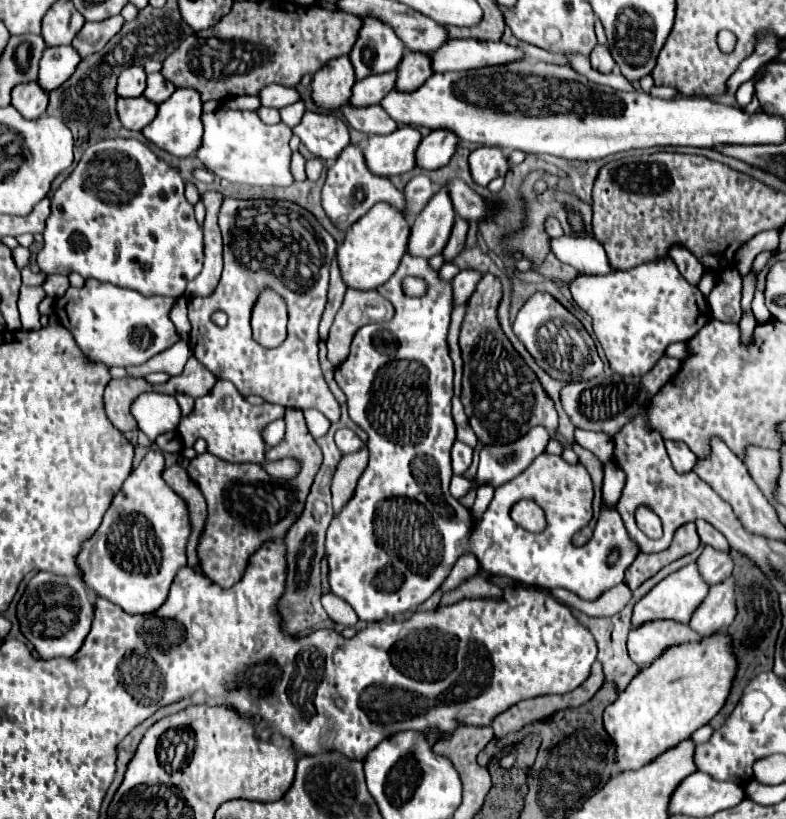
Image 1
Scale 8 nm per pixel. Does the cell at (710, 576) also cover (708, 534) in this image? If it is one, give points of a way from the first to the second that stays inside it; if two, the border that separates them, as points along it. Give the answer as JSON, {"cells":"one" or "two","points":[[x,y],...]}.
{"cells":"two","points":[[703,546],[710,546],[713,548],[717,548],[723,552],[729,552]]}

